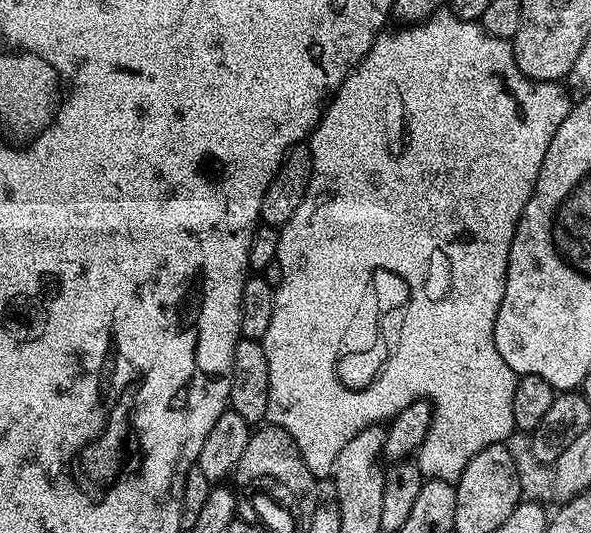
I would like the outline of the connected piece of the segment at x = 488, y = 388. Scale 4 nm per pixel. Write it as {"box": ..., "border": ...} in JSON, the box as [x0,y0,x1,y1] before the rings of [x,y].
{"box":[262,10,574,482],"border":[[[451,10],[438,11],[421,24],[399,30],[401,32],[381,31],[372,49],[360,59],[336,95],[328,101],[324,115],[312,131],[312,177],[308,189],[302,198],[302,206],[294,210],[294,218],[279,229],[276,260],[282,264],[282,284],[276,289],[274,318],[270,318],[270,330],[266,330],[262,341],[266,362],[270,366],[270,402],[266,420],[269,425],[286,429],[298,446],[302,462],[306,462],[310,474],[318,478],[331,477],[334,458],[338,458],[342,446],[346,446],[354,434],[366,430],[371,424],[383,425],[391,421],[415,400],[427,400],[432,406],[432,425],[428,442],[418,453],[420,473],[430,480],[455,482],[474,454],[486,450],[491,444],[505,443],[509,439],[507,436],[516,432],[514,386],[518,377],[510,366],[506,366],[502,354],[498,354],[498,346],[494,346],[494,322],[498,318],[498,306],[502,306],[510,246],[522,210],[526,210],[526,202],[530,202],[552,136],[558,134],[558,126],[562,126],[572,111],[574,100],[564,93],[563,83],[526,78],[526,74],[518,70],[518,62],[514,62],[509,41],[491,36],[475,20],[459,20]]]}

